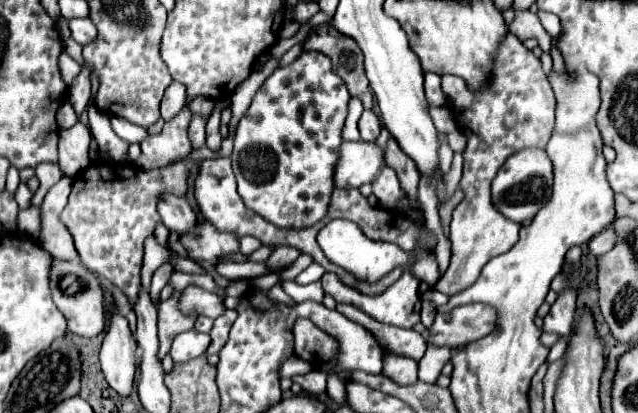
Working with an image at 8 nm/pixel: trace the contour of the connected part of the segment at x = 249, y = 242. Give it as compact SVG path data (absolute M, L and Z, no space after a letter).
M245 236L245 238L241 238L241 240L239 240L239 250L241 250L241 254L243 254L243 256L253 254L259 246L261 246L261 242L259 242L257 238L251 238L251 236Z

